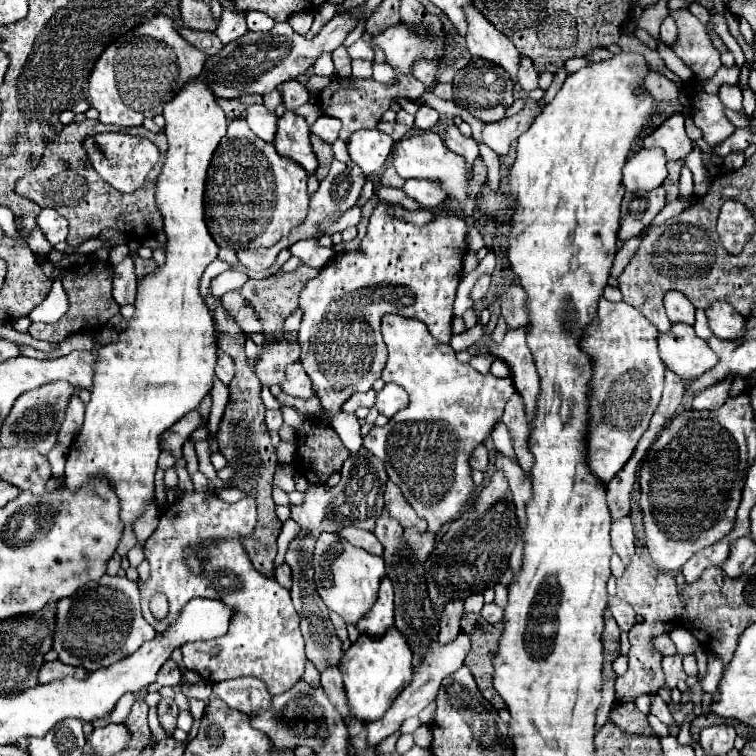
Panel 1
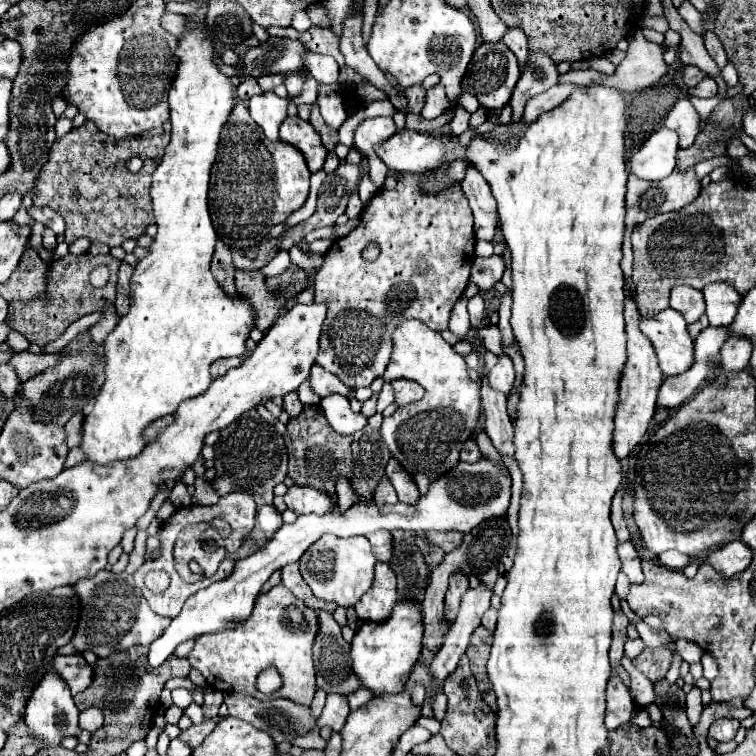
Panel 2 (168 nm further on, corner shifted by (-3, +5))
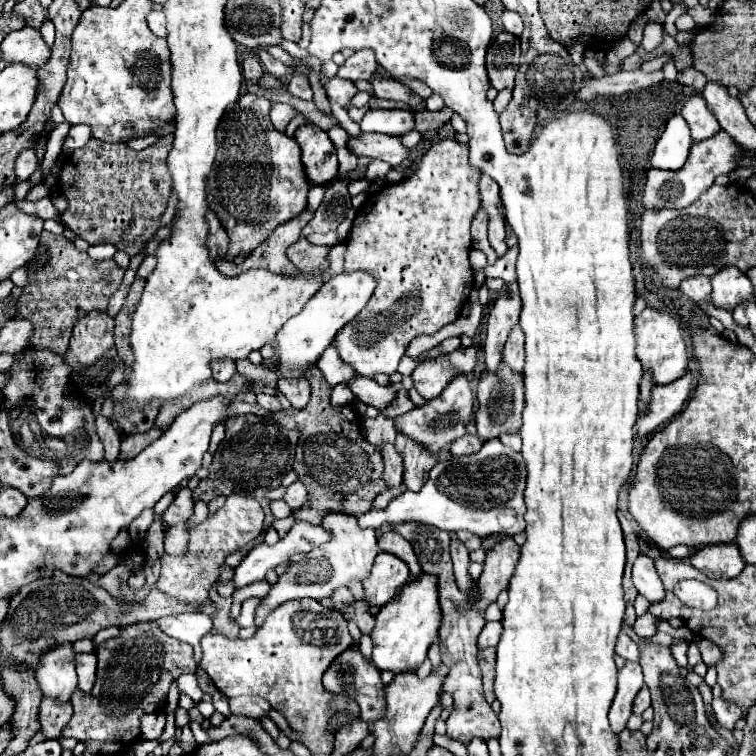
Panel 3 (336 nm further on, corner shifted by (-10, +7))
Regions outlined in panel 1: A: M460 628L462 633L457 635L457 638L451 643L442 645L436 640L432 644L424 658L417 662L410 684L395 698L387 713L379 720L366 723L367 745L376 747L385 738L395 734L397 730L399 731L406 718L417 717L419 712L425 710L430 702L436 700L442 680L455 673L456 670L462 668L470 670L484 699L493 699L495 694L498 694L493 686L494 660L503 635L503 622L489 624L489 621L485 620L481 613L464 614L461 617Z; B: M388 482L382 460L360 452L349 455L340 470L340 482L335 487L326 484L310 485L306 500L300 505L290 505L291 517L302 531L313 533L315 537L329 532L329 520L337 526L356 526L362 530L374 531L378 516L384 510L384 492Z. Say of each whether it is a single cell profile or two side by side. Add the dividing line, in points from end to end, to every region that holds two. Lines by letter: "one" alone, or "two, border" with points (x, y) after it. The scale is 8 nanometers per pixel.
A: two, border (462, 633), (469, 640), (469, 648), (463, 661), (464, 667)
B: one

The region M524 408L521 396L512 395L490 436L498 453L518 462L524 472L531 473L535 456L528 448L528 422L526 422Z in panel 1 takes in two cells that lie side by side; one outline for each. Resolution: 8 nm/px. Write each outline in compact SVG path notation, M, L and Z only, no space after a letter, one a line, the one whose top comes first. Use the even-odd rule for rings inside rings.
M514 394L507 401L500 420L507 426L519 466L524 472L531 473L535 464L535 456L528 448L528 422L526 422L524 408L521 396Z
M498 420L492 430L491 437L493 444L498 453L504 454L504 456L518 462L517 456L513 449L512 439L510 438L509 431L503 424L502 420Z

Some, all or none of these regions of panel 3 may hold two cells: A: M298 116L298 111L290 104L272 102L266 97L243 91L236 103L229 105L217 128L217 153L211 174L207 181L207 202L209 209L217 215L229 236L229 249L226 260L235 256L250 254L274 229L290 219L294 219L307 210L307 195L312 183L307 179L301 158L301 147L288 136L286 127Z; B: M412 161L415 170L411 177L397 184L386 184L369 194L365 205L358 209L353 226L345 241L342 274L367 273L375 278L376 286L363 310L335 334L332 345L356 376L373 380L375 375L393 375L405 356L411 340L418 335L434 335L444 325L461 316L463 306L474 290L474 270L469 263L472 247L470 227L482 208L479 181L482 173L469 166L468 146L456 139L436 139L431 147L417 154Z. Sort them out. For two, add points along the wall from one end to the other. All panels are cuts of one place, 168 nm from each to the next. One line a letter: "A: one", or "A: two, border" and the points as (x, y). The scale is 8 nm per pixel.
A: two, border (272, 102), (267, 114), (270, 123), (276, 130), (283, 132)
B: one

